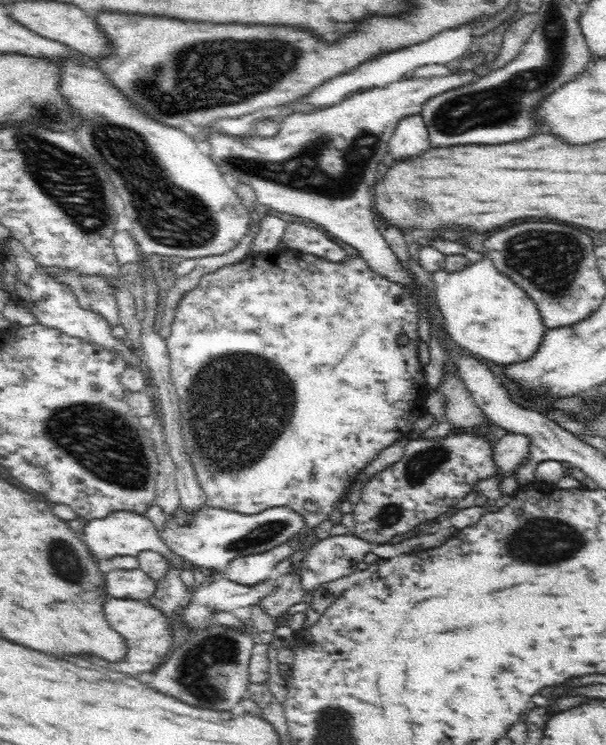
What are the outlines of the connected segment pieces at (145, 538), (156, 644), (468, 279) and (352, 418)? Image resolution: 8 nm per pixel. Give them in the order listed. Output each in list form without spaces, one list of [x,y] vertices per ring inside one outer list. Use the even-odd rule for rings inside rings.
[[[119,511],[111,513],[108,517],[94,518],[87,521],[83,531],[77,533],[79,538],[88,545],[90,553],[98,560],[111,559],[114,556],[138,556],[144,550],[151,550],[161,554],[168,563],[181,567],[182,560],[178,554],[170,551],[162,539],[159,538],[158,529],[147,519],[146,516],[130,511]]]
[[[108,598],[102,602],[105,618],[111,627],[121,634],[127,642],[127,655],[122,658],[124,662],[118,664],[118,672],[138,676],[140,672],[152,672],[162,664],[170,648],[174,648],[172,635],[172,620],[164,611],[156,609],[148,600],[126,600],[125,598]]]
[[[490,258],[482,259],[458,272],[434,270],[436,302],[444,320],[444,330],[458,347],[484,360],[512,364],[526,360],[538,348],[547,326],[539,318],[538,307],[510,277],[501,273]]]
[[[281,250],[280,254],[270,254],[268,258],[258,254],[246,258],[242,264],[237,263],[236,266],[202,276],[200,286],[180,300],[176,320],[172,324],[172,334],[164,343],[168,347],[172,382],[178,393],[185,450],[191,458],[198,485],[204,490],[209,505],[246,515],[254,515],[267,508],[288,507],[301,516],[328,516],[332,506],[344,498],[346,484],[356,473],[361,472],[382,450],[407,438],[405,432],[411,430],[415,417],[422,414],[420,398],[427,390],[425,372],[418,359],[418,344],[408,342],[402,345],[397,341],[400,334],[408,334],[408,340],[420,340],[416,326],[418,307],[413,297],[410,287],[382,276],[358,256],[330,261],[296,250]],[[306,500],[313,500],[318,510],[308,512],[304,508]]]

